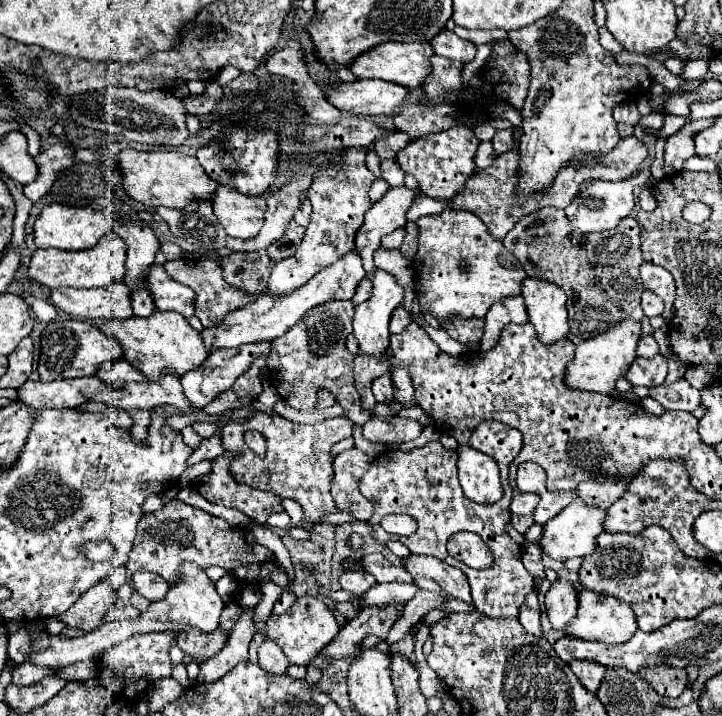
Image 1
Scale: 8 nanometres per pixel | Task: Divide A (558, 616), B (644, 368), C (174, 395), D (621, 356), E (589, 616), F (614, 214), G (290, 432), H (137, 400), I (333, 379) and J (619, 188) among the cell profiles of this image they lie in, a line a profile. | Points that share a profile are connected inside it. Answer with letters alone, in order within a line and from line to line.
A
B
C H
D
E
F J
G
I

